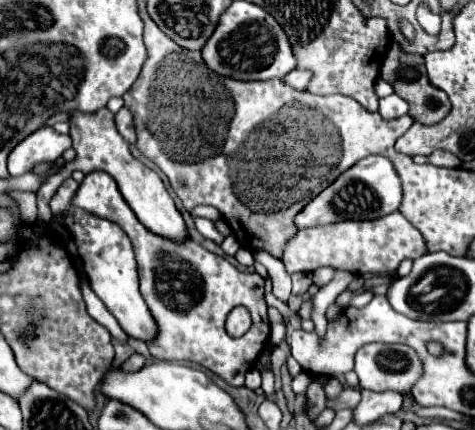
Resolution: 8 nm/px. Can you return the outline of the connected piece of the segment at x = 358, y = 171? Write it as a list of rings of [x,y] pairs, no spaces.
[[[373,155],[357,161],[351,169],[341,173],[335,183],[323,189],[299,215],[297,227],[315,227],[325,223],[339,223],[345,219],[379,219],[399,209],[401,205],[401,179],[389,159]]]

